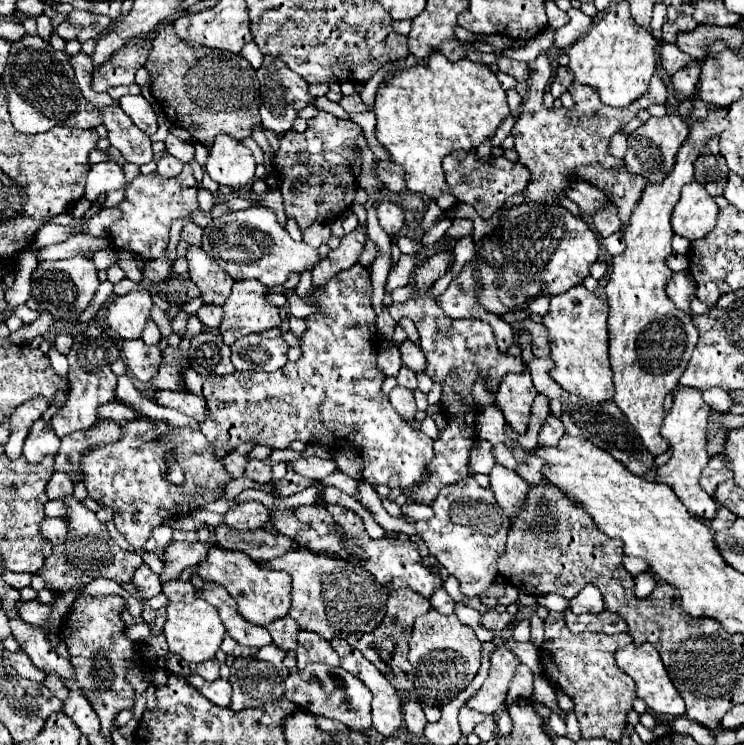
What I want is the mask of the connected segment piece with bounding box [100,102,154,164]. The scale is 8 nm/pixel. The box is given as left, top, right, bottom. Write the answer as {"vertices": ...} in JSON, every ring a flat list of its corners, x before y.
{"vertices":[[114,102,108,108,100,108,102,124,108,128,110,144,120,150,120,154,134,164,146,164,154,158,152,152,152,140,142,134,130,116,120,108,118,102]]}

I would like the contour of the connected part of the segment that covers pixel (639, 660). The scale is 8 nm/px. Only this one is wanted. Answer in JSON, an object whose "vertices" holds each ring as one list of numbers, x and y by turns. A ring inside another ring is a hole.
{"vertices":[[642,644,642,646,626,646,626,648,620,648,616,652,616,664,620,666,622,672,626,672,634,682,636,682,636,694,638,698,642,698,646,702,646,706,656,712,656,714,666,714,670,718,678,718,678,716,686,716,686,708,684,708,684,700,682,696,676,692,662,660,660,660,660,654,658,650,652,646,652,644]]}

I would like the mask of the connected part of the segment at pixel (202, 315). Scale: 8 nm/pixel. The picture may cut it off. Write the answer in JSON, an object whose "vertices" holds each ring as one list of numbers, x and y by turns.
{"vertices":[[204,304,198,312,198,318,200,318,200,322,204,324,204,326,208,326,208,328,218,328,218,324,220,324,220,318,222,318,222,308,220,306,216,306,216,304]]}

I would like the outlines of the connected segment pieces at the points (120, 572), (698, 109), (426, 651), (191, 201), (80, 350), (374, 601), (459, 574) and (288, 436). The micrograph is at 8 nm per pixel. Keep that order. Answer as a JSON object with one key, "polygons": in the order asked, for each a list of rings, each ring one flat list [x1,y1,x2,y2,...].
{"polygons":[[[68,496,64,498,64,502,68,506,66,518,68,518,70,532,66,542,52,548,52,554,46,558,44,566,40,568,40,576,46,580,46,588,52,592,68,592,76,584,86,586,92,578,98,578,98,576,112,578,116,582,130,582,132,572,136,572,136,568,144,564,140,554,122,550,118,544,114,544,106,530,106,524,98,522,96,514,86,506,82,506,78,498]],[[698,88,694,92,694,108,688,116,690,134,682,144,672,172,660,184,646,184,640,202,636,204,630,222,622,226,626,250,612,258,608,274,606,296,610,306,608,332,610,332,610,364,614,372,614,402,640,434,644,446,654,454,668,448,668,440,660,436,664,420,664,398,678,386,678,380,696,348,698,332,686,312,674,308,666,296,668,278,672,270,666,260,672,256,672,210,680,200,680,188,694,180,694,162,706,148,712,136,718,136,728,126,726,108,700,100]],[[428,610,414,622,414,632,410,636,408,660,414,668,414,690,412,696,426,706,442,708,446,702,454,700,476,676,480,668,480,648,482,642,476,638,474,630,462,624,454,614,440,616,436,610]],[[184,166,182,174,176,178,166,178,166,176,160,176,158,172,152,172,148,176,144,174,136,176,128,184,128,192,122,208,124,210,120,210,120,220,114,220,112,226,108,228,112,234,110,242,114,240,116,248,124,248,134,254,152,256,152,258,162,256,162,252,166,250,170,224,176,218,192,214,194,222,200,224,202,228,212,220,208,212,200,212,198,208,198,184,194,180,190,166]],[[94,320,88,322,86,332,78,332,74,334,74,344,68,352,68,364,70,364,70,392,68,392,68,400,66,404,58,410,58,414,50,420,52,428,56,432,56,436,66,436,72,434,76,430,84,430,88,426,92,426,98,416,98,406,106,404,108,400,114,398,116,392,116,376,110,370,110,364,114,360,120,358,120,350,118,350,118,342,112,340,106,332,104,326]],[[308,550,289,551,260,564,288,572,292,578,292,606,288,614,300,624,302,630,314,630,326,640,332,636,360,638,362,634,374,630,384,618,388,590,376,582,366,568,324,554,312,554]],[[472,476,448,484,440,490,434,506,434,518,420,520,414,524,416,534,426,542,428,550,436,560,458,578,460,588,466,596,478,596,498,576,496,560,504,552,510,518,496,504,492,492,482,488]],[[354,264,342,270,326,292,326,304,318,304,318,312,304,318,308,328,300,336,302,358,288,362,274,374,264,372,234,372,230,376,200,376,192,368,182,370,182,384,188,392,204,396,208,402,208,416,200,422,200,432,208,438,216,452,216,460,236,450,240,444,256,440,268,448,290,448,294,440,304,444,318,444,330,452,352,450,362,460,362,478,372,486,386,484,392,490,414,490,428,476,428,464,434,456,434,440,422,430,412,428,392,408,382,392,384,374,376,366,378,336,376,336,376,312,372,306,372,280,370,270,362,264]]]}

